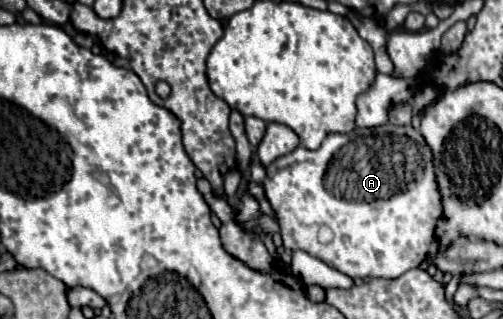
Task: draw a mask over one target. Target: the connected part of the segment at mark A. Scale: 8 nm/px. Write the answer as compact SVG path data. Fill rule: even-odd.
M388 122L384 126L376 126L376 128L354 128L348 134L330 134L330 136L326 136L326 140L322 142L322 146L318 150L308 150L300 144L290 154L280 156L280 158L276 158L274 162L270 162L266 166L266 178L264 178L262 186L264 186L266 198L268 198L274 214L276 214L284 248L292 250L292 252L304 250L310 256L320 258L322 262L330 264L332 268L340 270L342 274L346 274L350 278L386 278L386 280L392 280L392 278L398 278L398 276L402 276L404 272L408 272L412 268L418 268L426 260L430 250L434 248L434 244L436 244L436 224L438 224L438 220L444 218L442 216L442 210L444 210L442 194L440 194L440 188L438 188L438 182L436 182L434 158L432 158L430 146L426 144L424 136L416 128L412 128L412 126L394 126L392 122ZM326 228L330 230L330 238L322 240L322 230L326 230Z

